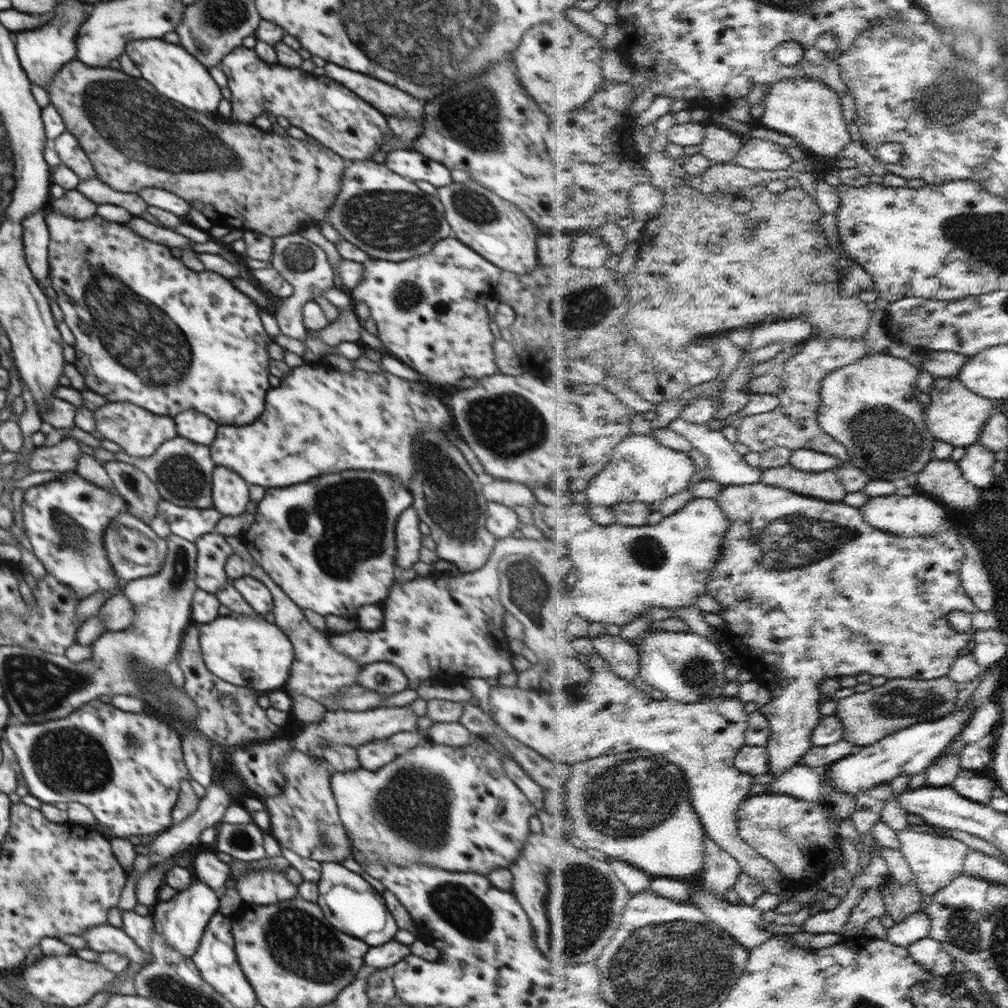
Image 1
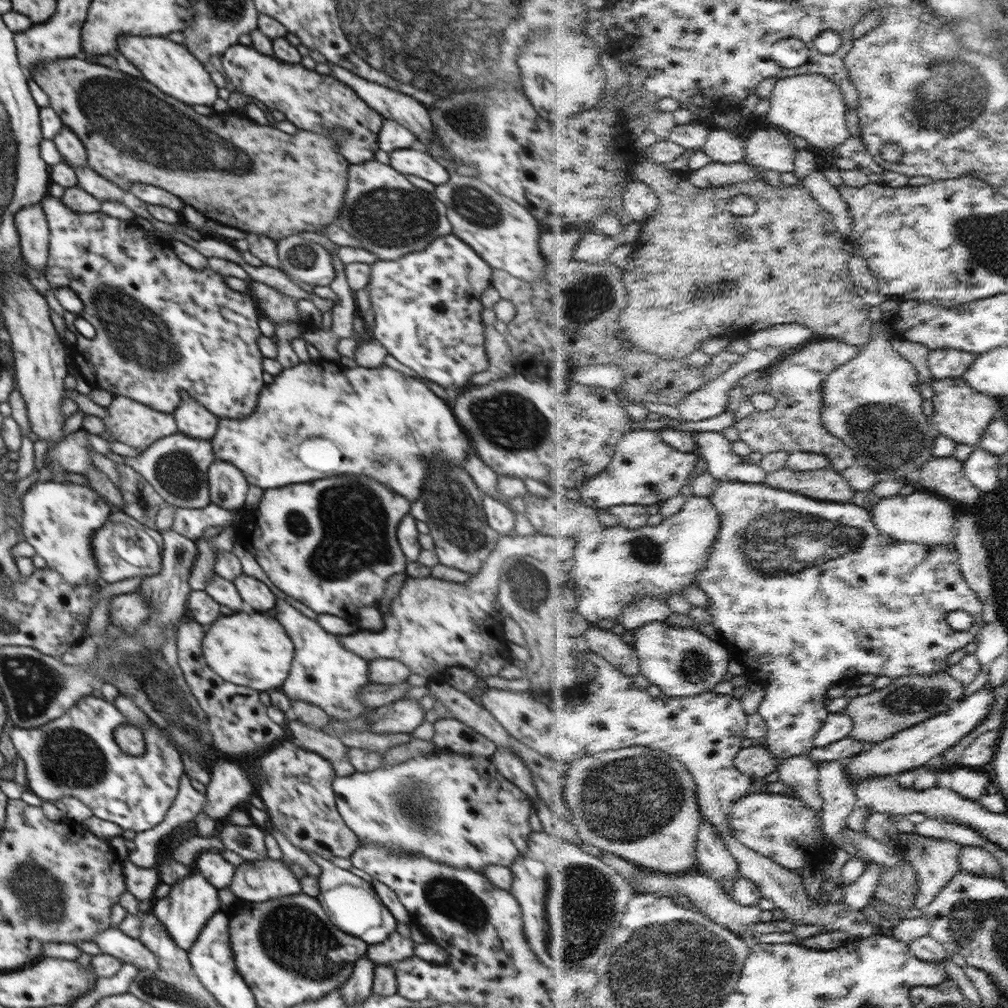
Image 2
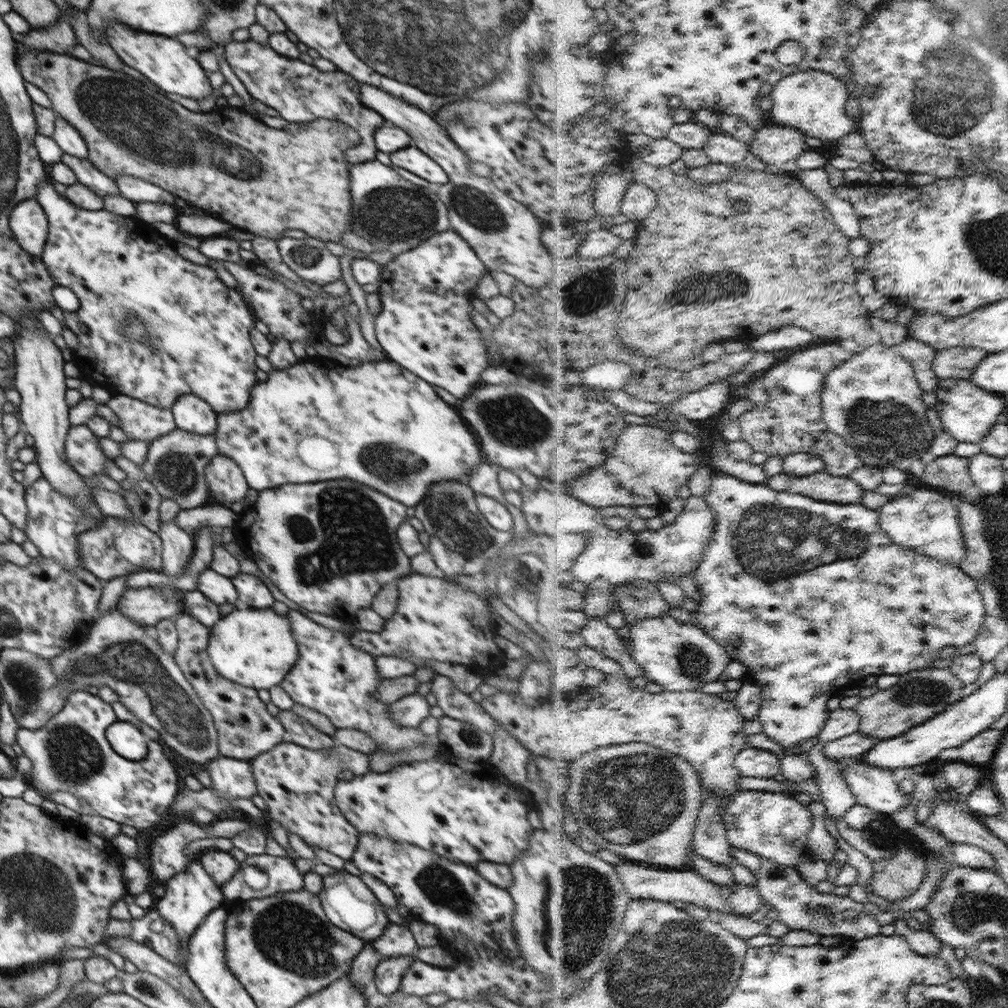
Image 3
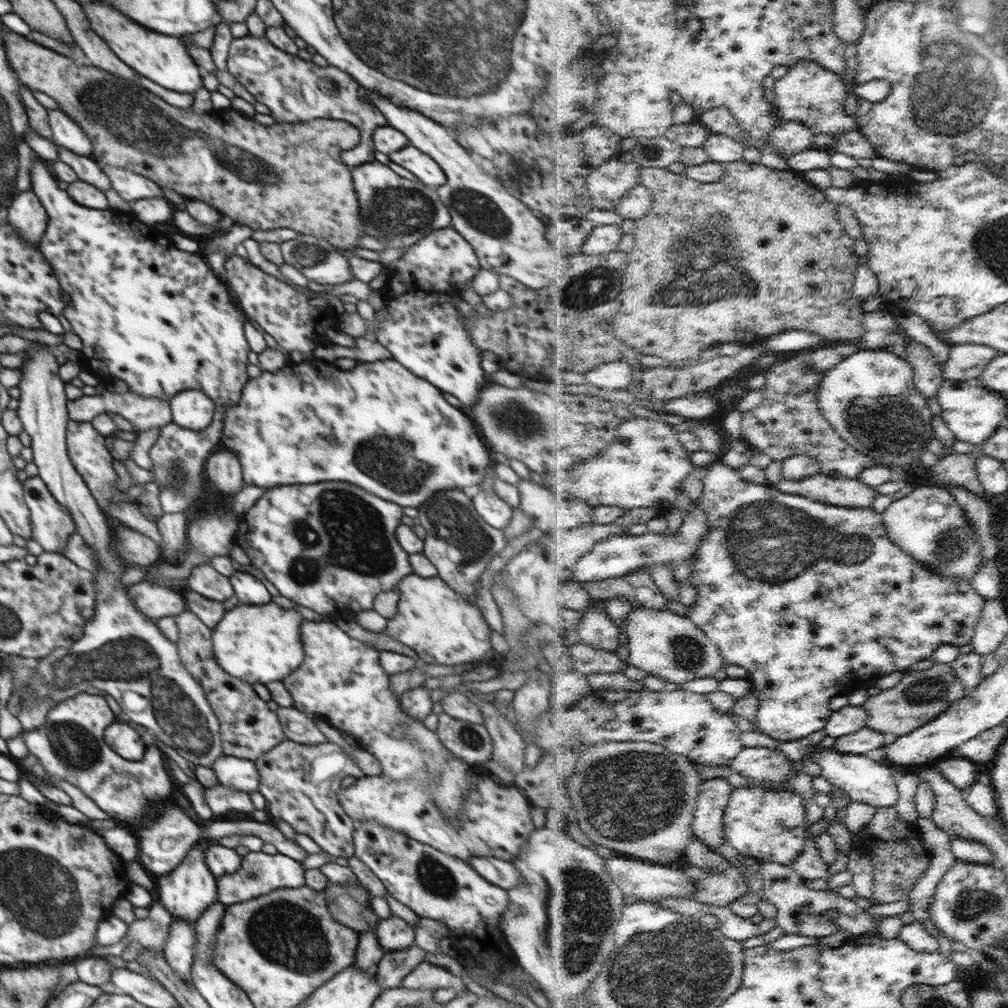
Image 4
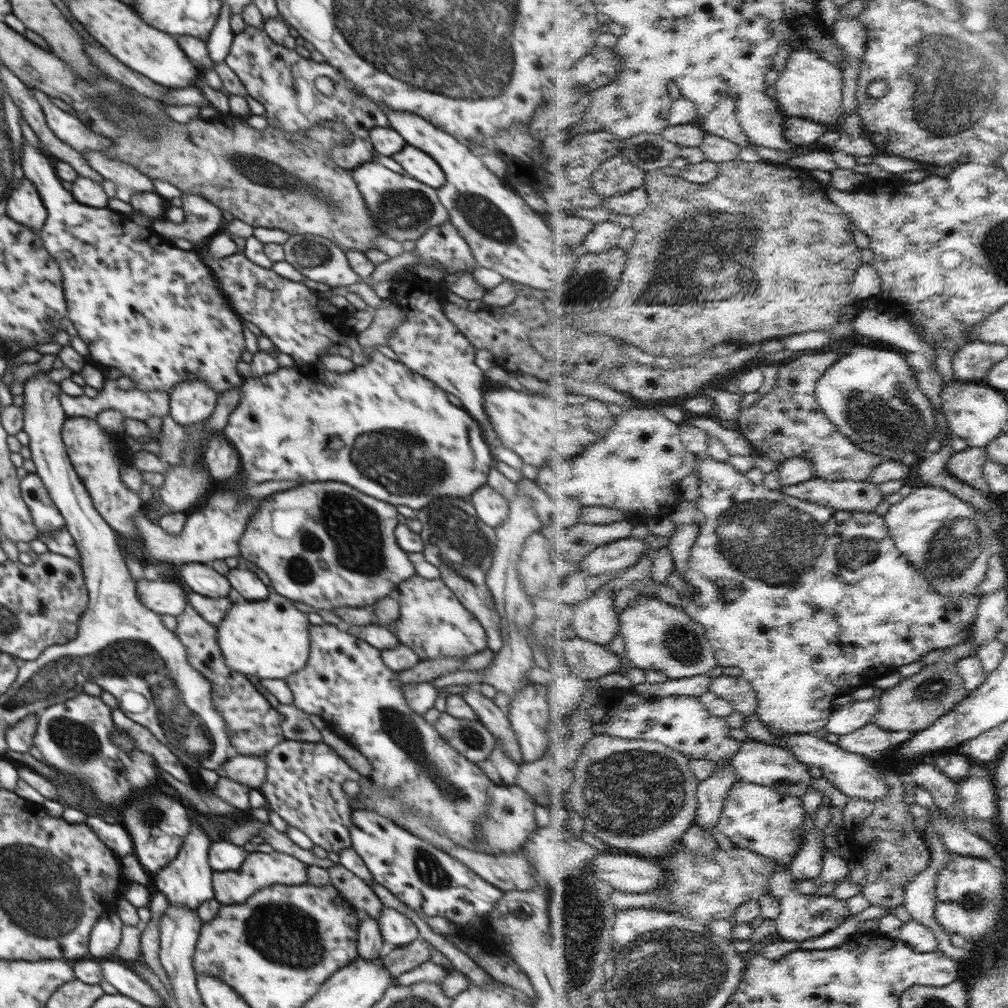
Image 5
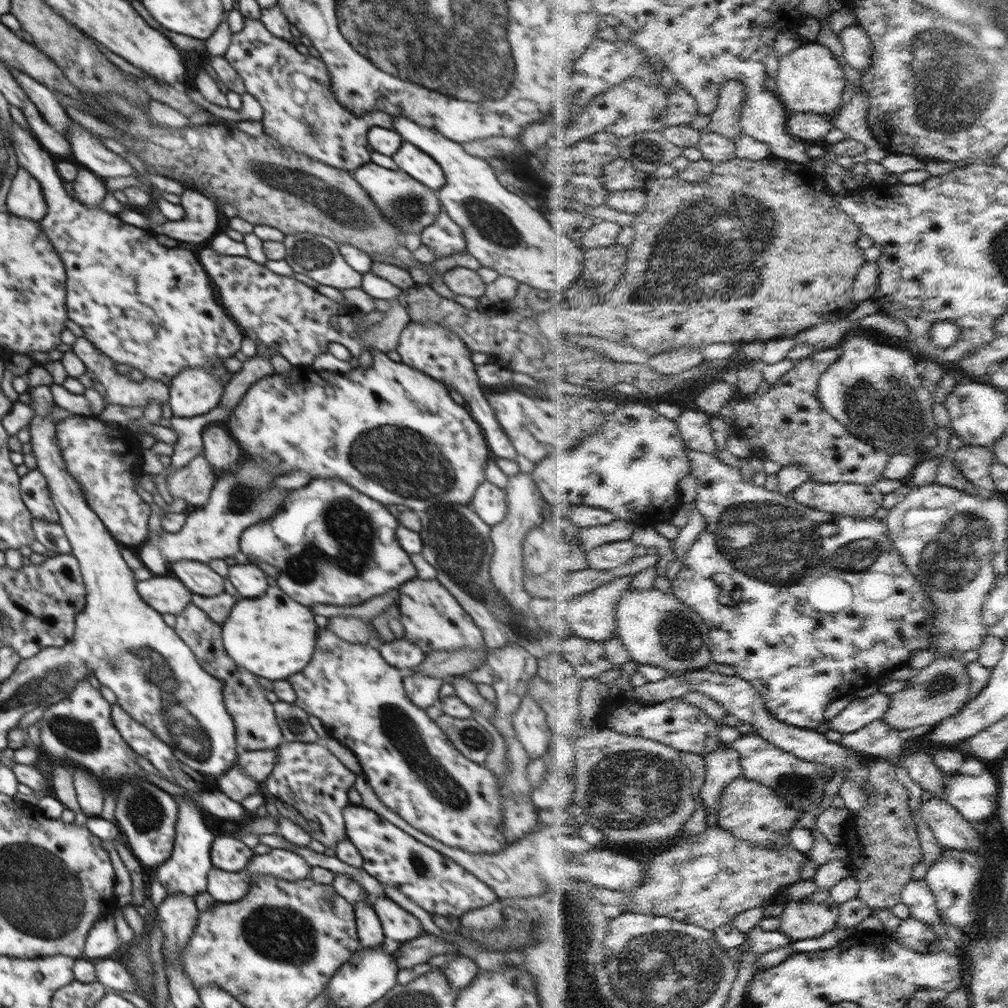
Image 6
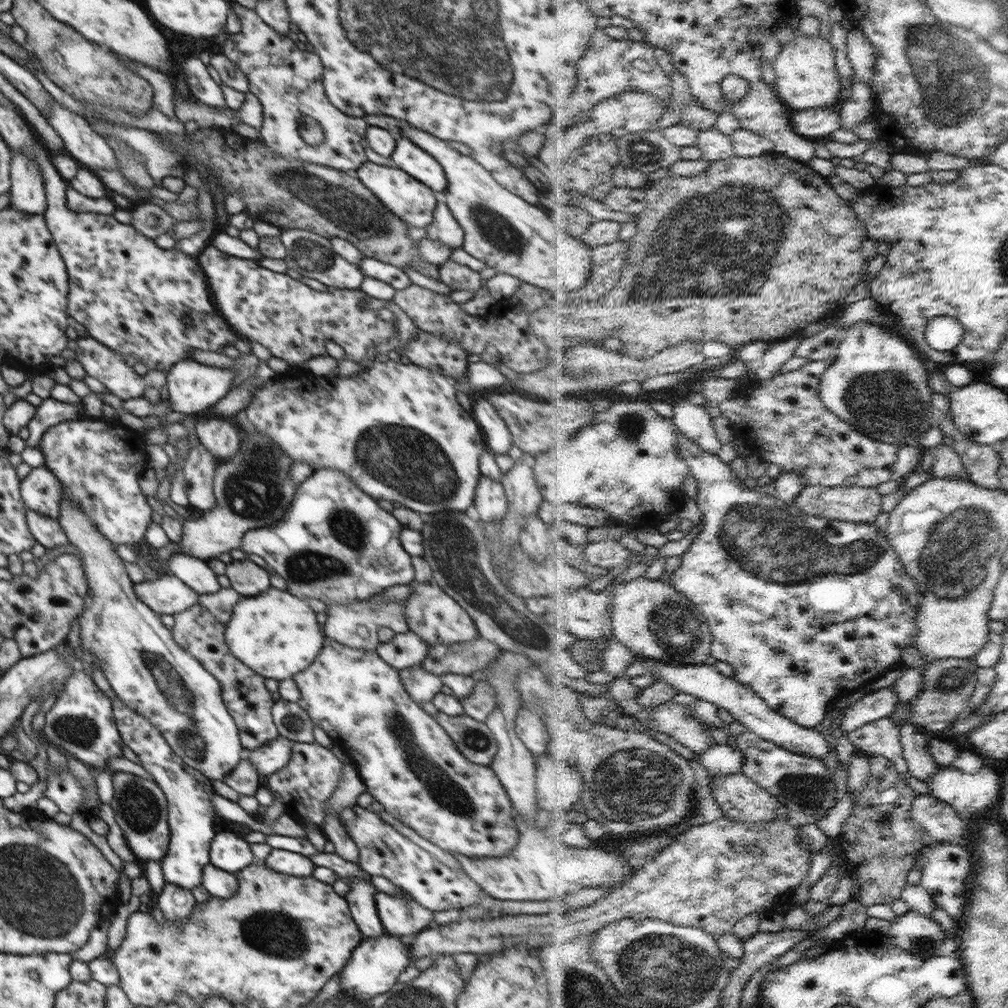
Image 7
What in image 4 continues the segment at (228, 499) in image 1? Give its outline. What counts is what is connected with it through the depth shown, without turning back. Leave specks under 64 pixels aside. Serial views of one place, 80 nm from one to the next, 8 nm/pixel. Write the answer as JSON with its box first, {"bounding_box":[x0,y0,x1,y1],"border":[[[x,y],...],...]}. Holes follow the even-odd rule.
{"bounding_box":[205,444,246,494],"border":[[[222,444],[208,457],[205,469],[208,480],[218,488],[220,494],[239,493],[246,486],[240,461]]]}

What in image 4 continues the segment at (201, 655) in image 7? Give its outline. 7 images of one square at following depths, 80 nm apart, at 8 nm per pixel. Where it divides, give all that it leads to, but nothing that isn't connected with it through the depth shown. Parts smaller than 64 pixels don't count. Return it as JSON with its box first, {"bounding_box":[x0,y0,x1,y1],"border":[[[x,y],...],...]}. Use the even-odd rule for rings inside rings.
{"bounding_box":[175,610,287,759],"border":[[[190,610],[175,616],[179,630],[177,649],[184,668],[204,689],[208,704],[219,718],[222,753],[236,758],[255,759],[287,740],[278,715],[268,709],[253,685],[230,676],[216,662],[211,639],[212,631]]]}

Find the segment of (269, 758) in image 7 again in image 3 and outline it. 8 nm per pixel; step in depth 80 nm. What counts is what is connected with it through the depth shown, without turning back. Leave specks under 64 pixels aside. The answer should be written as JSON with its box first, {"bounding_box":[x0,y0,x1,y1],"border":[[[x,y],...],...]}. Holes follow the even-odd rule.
{"bounding_box":[206,756,257,799],"border":[[[218,756],[206,765],[212,779],[212,791],[222,799],[250,798],[257,794],[256,780],[250,761]]]}

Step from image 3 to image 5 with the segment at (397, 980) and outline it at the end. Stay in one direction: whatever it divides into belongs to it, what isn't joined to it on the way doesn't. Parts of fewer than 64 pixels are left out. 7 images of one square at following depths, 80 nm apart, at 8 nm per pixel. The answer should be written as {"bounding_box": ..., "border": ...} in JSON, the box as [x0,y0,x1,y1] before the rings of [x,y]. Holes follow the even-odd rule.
{"bounding_box":[380,938,430,985],"border":[[[418,938],[410,944],[396,947],[389,954],[381,957],[380,961],[390,973],[391,980],[398,985],[397,978],[401,974],[420,966],[425,960],[429,960],[429,947],[430,944],[427,941]]]}

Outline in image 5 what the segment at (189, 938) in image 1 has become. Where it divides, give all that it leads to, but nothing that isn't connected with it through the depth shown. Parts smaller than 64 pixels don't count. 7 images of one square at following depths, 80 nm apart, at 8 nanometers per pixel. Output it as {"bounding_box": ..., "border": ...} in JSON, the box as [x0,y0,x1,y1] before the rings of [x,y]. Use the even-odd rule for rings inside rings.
{"bounding_box":[153,820,214,911],"border":[[[190,820],[190,823],[190,833],[184,837],[184,843],[180,847],[178,857],[153,875],[156,888],[169,900],[170,905],[178,905],[178,907],[186,907],[186,909],[197,911],[203,902],[214,896],[212,886],[214,870],[209,863],[209,851],[212,843],[204,830],[196,825],[195,820]]]}

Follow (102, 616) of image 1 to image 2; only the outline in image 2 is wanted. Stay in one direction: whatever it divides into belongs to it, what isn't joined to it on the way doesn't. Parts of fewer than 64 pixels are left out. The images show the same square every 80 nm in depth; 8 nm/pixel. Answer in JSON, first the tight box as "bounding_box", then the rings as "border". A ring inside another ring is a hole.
{"bounding_box":[108,592,151,628],"border":[[[132,592],[111,597],[108,607],[109,622],[123,628],[138,628],[149,619],[151,608],[147,598]]]}

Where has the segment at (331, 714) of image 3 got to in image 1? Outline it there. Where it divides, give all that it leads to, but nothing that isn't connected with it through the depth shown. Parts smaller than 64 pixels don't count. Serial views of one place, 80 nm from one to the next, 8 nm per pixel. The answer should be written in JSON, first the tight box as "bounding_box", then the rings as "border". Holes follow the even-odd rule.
{"bounding_box":[248,563,363,711],"border":[[[248,563],[248,573],[250,577],[257,576],[258,580],[268,587],[273,596],[273,612],[276,624],[288,632],[292,640],[295,652],[294,662],[292,663],[292,674],[290,674],[284,690],[288,695],[305,694],[320,704],[323,704],[328,711],[338,711],[339,704],[335,702],[337,690],[342,687],[349,687],[357,682],[358,673],[363,666],[354,662],[349,656],[338,652],[329,642],[330,632],[317,630],[314,628],[303,614],[303,610],[262,570],[258,563]]]}

